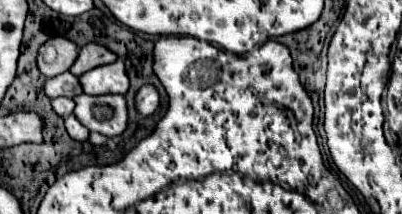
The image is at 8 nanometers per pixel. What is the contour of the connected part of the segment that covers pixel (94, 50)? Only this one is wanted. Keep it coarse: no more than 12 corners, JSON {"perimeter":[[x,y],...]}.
{"perimeter":[[97,43],[79,49],[71,73],[89,69],[117,61],[113,51]]}

